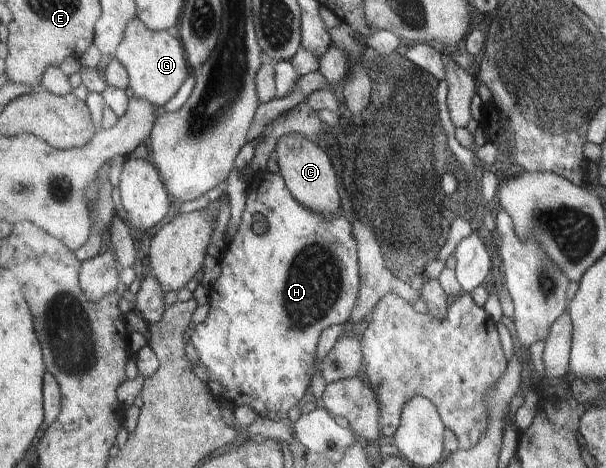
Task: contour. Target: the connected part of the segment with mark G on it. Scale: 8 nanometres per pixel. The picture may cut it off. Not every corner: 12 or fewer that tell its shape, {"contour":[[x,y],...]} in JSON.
{"contour":[[129,22],[115,55],[135,96],[167,105],[194,73],[182,39]]}

